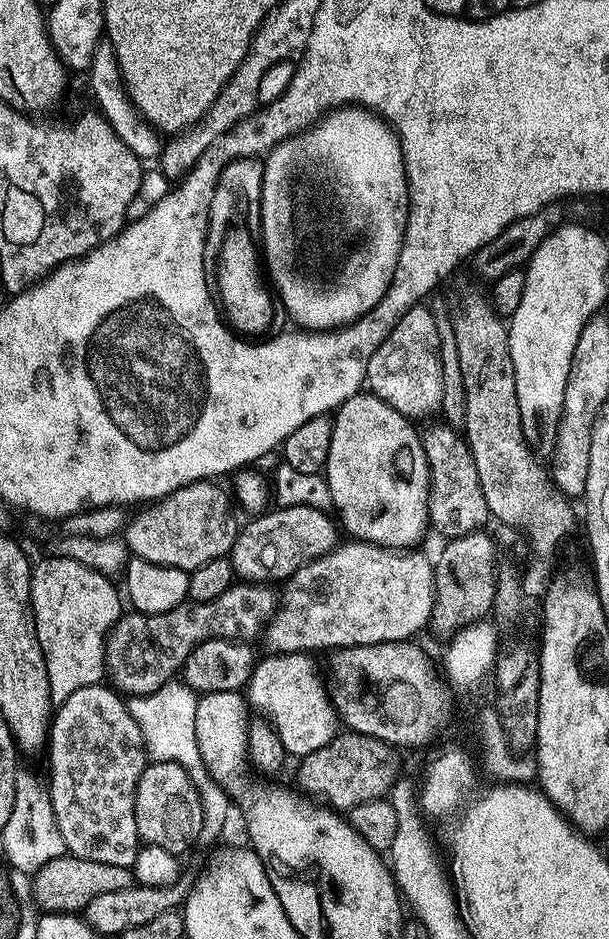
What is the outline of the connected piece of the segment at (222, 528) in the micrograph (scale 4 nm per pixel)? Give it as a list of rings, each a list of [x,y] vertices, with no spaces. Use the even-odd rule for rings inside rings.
[[[199,480],[160,500],[145,503],[139,509],[141,512],[127,521],[122,533],[129,553],[137,560],[174,566],[189,574],[198,566],[206,566],[206,562],[214,562],[214,558],[227,557],[236,541],[238,523],[232,513],[234,504],[229,493],[224,493],[216,484],[219,483]]]

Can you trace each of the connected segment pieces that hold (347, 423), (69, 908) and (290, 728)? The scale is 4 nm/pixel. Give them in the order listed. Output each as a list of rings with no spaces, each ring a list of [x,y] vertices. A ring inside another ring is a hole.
[[[361,390],[356,395],[351,396],[350,399],[341,404],[334,413],[332,422],[332,437],[330,438],[330,454],[328,461],[323,470],[323,477],[327,480],[330,490],[330,498],[332,499],[332,508],[335,511],[340,511],[338,515],[339,523],[349,532],[349,537],[355,538],[360,542],[367,542],[370,544],[379,544],[382,548],[390,548],[393,550],[412,550],[417,547],[416,544],[424,536],[424,531],[429,531],[430,525],[428,523],[428,463],[426,462],[426,454],[424,453],[424,441],[421,433],[416,432],[416,428],[409,417],[404,416],[398,410],[394,410],[386,402],[382,402],[376,396],[372,395],[371,391]]]
[[[65,854],[46,862],[31,877],[31,899],[36,899],[35,907],[41,913],[66,912],[83,913],[84,908],[94,898],[102,894],[110,894],[114,890],[126,890],[133,887],[132,869],[126,866],[106,866],[106,862],[90,862],[86,858],[78,858]]]
[[[286,652],[283,654],[265,655],[265,660],[255,665],[252,677],[246,685],[246,696],[251,707],[259,713],[265,714],[276,732],[281,736],[282,746],[287,755],[294,758],[303,758],[314,750],[326,746],[338,735],[338,717],[335,707],[328,706],[325,712],[316,712],[316,668],[311,664],[309,657],[303,652]]]

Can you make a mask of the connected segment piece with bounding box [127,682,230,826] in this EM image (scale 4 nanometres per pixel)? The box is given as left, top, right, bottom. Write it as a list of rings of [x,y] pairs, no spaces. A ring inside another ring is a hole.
[[[169,682],[163,684],[145,696],[137,696],[127,701],[130,714],[134,722],[138,722],[138,730],[144,739],[144,752],[152,755],[153,761],[174,762],[186,770],[186,774],[194,782],[204,807],[204,823],[224,824],[228,820],[228,804],[230,797],[223,788],[212,781],[212,775],[206,770],[202,762],[202,754],[198,754],[198,742],[194,734],[194,714],[198,696],[183,682]]]

